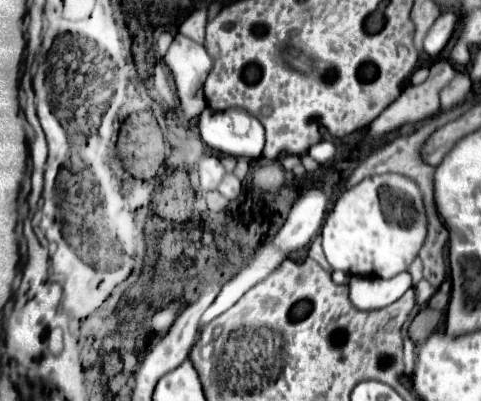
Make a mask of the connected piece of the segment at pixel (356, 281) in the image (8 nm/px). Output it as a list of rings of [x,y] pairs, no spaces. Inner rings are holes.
[[[398,273],[390,279],[378,277],[350,277],[350,301],[364,311],[382,309],[394,301],[398,301],[410,287],[412,277],[410,273]]]

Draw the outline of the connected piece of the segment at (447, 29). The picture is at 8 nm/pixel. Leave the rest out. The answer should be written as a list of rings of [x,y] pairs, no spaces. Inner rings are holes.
[[[448,11],[448,13],[442,13],[436,23],[432,25],[432,29],[428,31],[426,39],[424,39],[424,51],[430,55],[430,57],[438,57],[444,47],[448,45],[450,37],[454,35],[454,29],[456,29],[456,23],[458,23],[458,15],[454,11]]]

